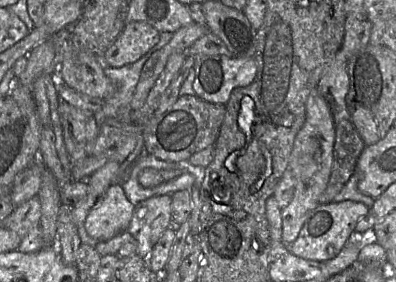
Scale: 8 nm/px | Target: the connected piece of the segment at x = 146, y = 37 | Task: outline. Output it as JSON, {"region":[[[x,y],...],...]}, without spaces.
{"region":[[[142,22],[126,23],[102,56],[104,65],[121,68],[139,61],[159,41],[160,33]]]}

